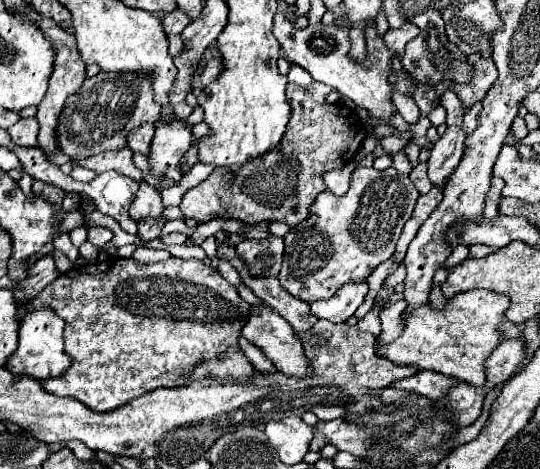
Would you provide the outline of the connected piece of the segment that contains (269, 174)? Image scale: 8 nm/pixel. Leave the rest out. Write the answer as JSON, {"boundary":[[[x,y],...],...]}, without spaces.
{"boundary":[[[312,82],[310,88],[288,84],[286,96],[292,112],[278,148],[254,158],[252,162],[246,162],[236,174],[214,170],[208,180],[190,188],[182,196],[182,214],[196,218],[198,222],[206,222],[214,214],[222,212],[228,212],[248,224],[276,220],[286,222],[288,226],[296,226],[302,222],[302,218],[306,218],[310,202],[322,190],[326,190],[322,174],[348,164],[366,138],[364,124],[352,108],[326,102],[326,96],[330,92],[332,86],[326,86],[322,82]]]}

